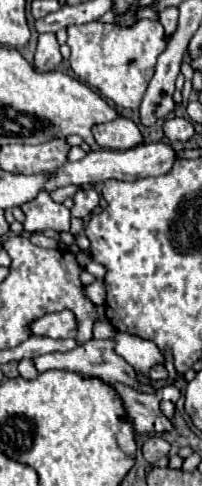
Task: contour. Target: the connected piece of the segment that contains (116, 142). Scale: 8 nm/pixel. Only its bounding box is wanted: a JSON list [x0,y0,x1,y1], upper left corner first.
[94,118,144,150]

